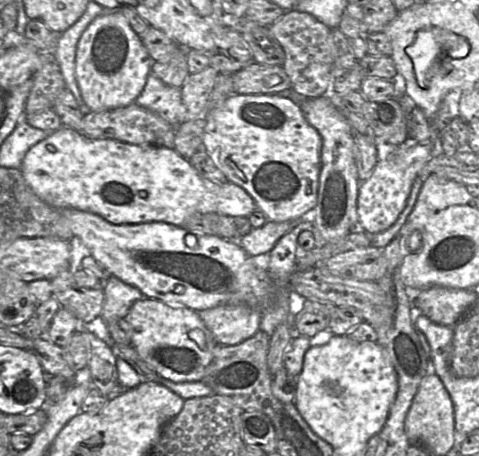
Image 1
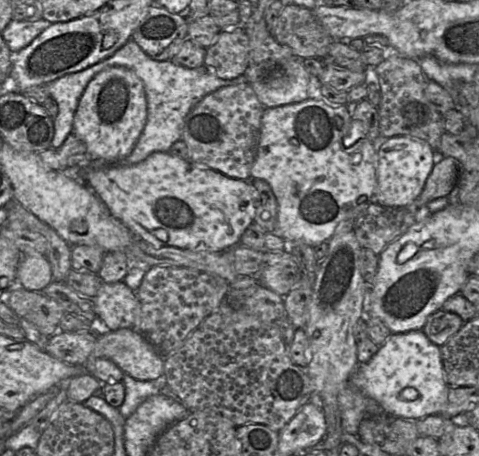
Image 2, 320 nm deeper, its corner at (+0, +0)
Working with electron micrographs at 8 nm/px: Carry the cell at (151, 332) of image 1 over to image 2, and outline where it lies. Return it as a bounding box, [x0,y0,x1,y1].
[92,280,138,330]

